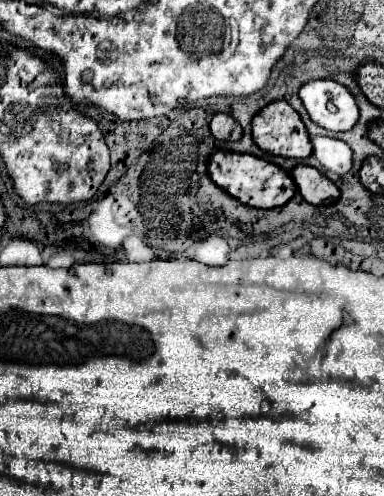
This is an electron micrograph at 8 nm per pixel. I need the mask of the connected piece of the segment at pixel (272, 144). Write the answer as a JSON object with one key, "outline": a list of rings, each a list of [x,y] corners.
{"outline":[[[287,101],[265,105],[251,121],[253,141],[267,153],[279,157],[307,159],[311,155],[309,133],[299,113]]]}

